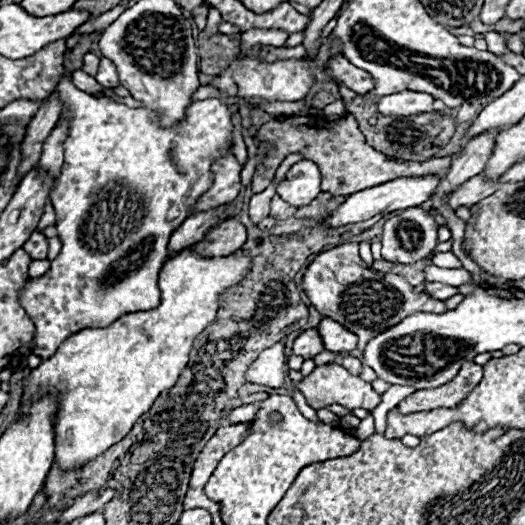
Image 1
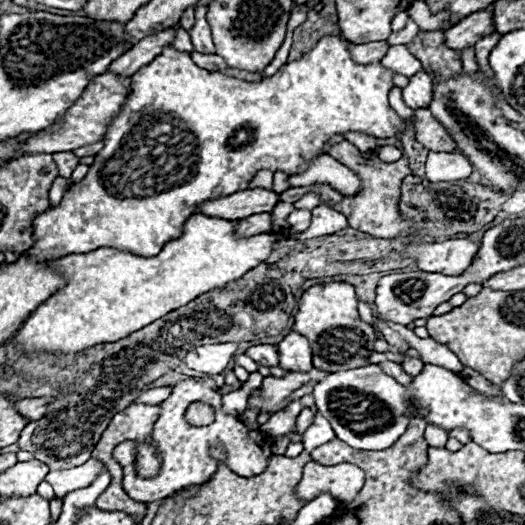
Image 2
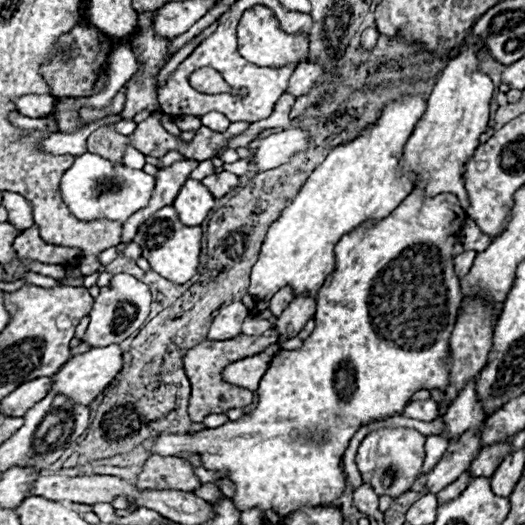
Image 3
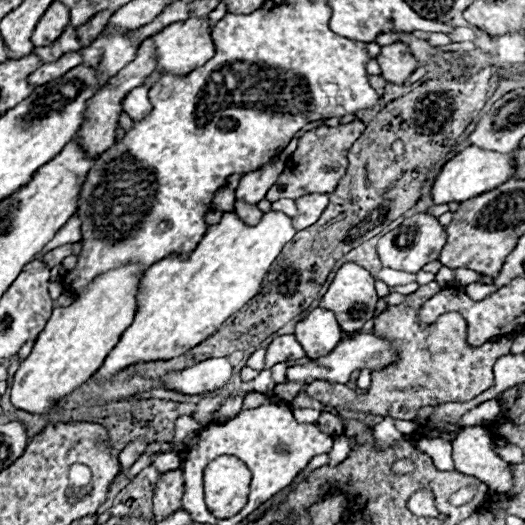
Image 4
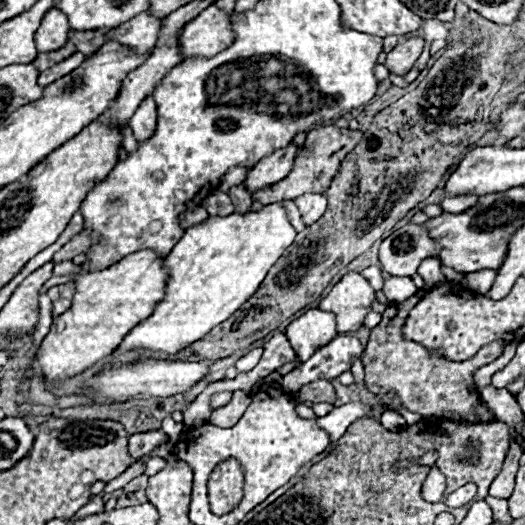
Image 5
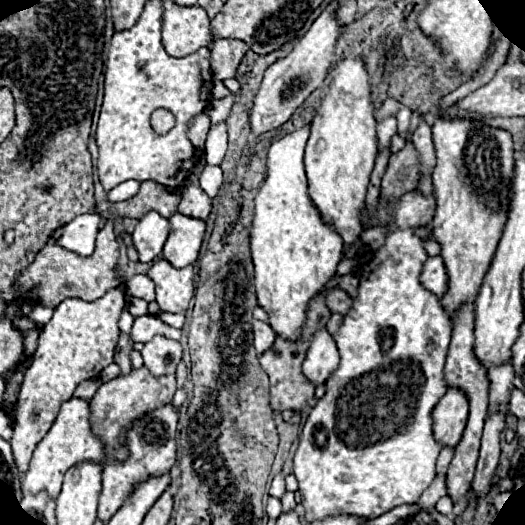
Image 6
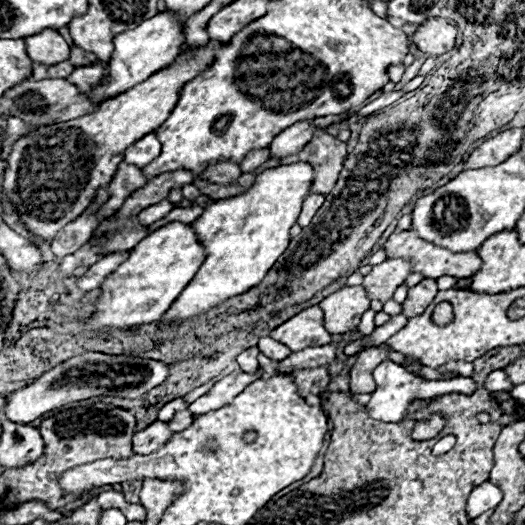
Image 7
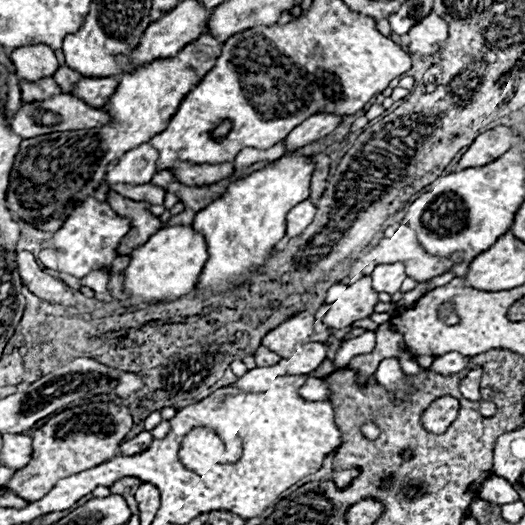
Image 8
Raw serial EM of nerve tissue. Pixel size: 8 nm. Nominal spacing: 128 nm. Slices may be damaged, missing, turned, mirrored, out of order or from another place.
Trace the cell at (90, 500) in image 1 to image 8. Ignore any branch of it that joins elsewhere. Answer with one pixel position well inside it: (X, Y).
(135, 446)

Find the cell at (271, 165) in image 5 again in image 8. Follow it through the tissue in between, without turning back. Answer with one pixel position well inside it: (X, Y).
(319, 125)

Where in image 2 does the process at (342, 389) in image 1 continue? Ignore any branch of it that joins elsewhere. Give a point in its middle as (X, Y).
(276, 392)

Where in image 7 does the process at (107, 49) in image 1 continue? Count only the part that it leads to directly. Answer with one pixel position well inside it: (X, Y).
(243, 11)

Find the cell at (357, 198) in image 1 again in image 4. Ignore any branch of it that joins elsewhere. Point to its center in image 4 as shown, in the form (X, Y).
(475, 171)

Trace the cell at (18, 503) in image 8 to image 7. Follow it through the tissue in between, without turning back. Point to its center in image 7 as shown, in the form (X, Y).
(33, 510)

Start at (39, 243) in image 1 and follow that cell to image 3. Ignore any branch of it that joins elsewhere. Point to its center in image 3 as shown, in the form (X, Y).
(476, 240)

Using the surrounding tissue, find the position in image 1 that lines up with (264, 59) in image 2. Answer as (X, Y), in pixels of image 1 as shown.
(183, 75)

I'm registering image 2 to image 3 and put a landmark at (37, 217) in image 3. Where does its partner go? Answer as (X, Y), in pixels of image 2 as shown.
(429, 421)

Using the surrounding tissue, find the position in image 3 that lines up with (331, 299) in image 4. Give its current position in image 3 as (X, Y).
(189, 237)

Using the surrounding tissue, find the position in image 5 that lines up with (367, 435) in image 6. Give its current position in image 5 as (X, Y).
(299, 64)

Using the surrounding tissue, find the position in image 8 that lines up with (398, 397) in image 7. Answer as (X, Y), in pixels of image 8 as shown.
(404, 389)

